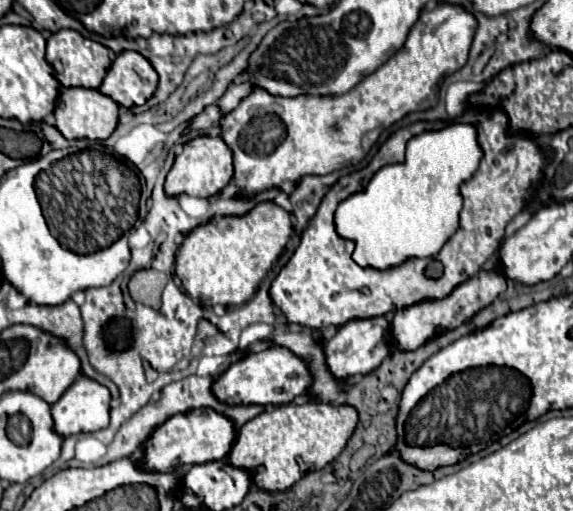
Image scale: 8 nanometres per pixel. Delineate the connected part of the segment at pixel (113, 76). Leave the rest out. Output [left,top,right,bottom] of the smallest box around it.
[99,50,157,108]

